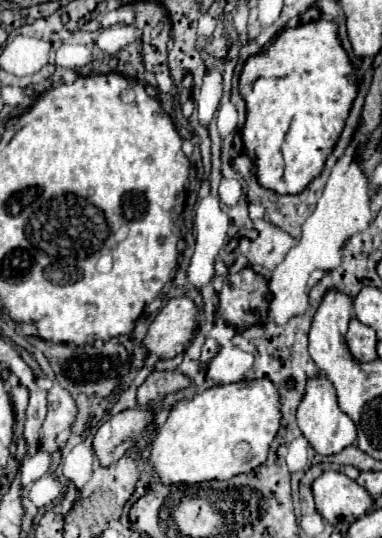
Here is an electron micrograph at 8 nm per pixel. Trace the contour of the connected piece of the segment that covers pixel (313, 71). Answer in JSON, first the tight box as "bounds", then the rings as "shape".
{"bounds":[240,18,358,194],"shape":[[[318,18],[296,28],[282,30],[266,50],[250,56],[240,74],[240,96],[246,102],[246,124],[242,128],[244,150],[254,160],[254,174],[264,188],[278,194],[300,194],[324,168],[326,158],[334,150],[352,102],[358,94],[350,82],[352,64],[338,40],[336,22]]]}

